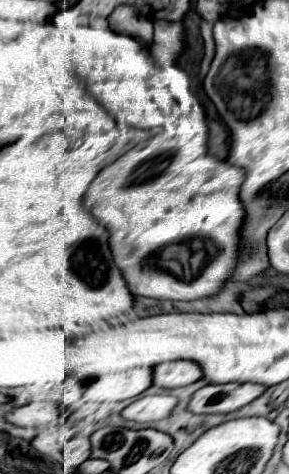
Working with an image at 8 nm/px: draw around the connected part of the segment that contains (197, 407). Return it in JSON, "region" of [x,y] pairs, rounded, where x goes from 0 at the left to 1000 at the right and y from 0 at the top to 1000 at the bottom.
{"region":[[[754,810],[706,814],[678,823],[651,848],[651,861],[678,873],[747,873],[747,869],[810,869],[844,852],[893,840],[920,814],[907,810]]]}

